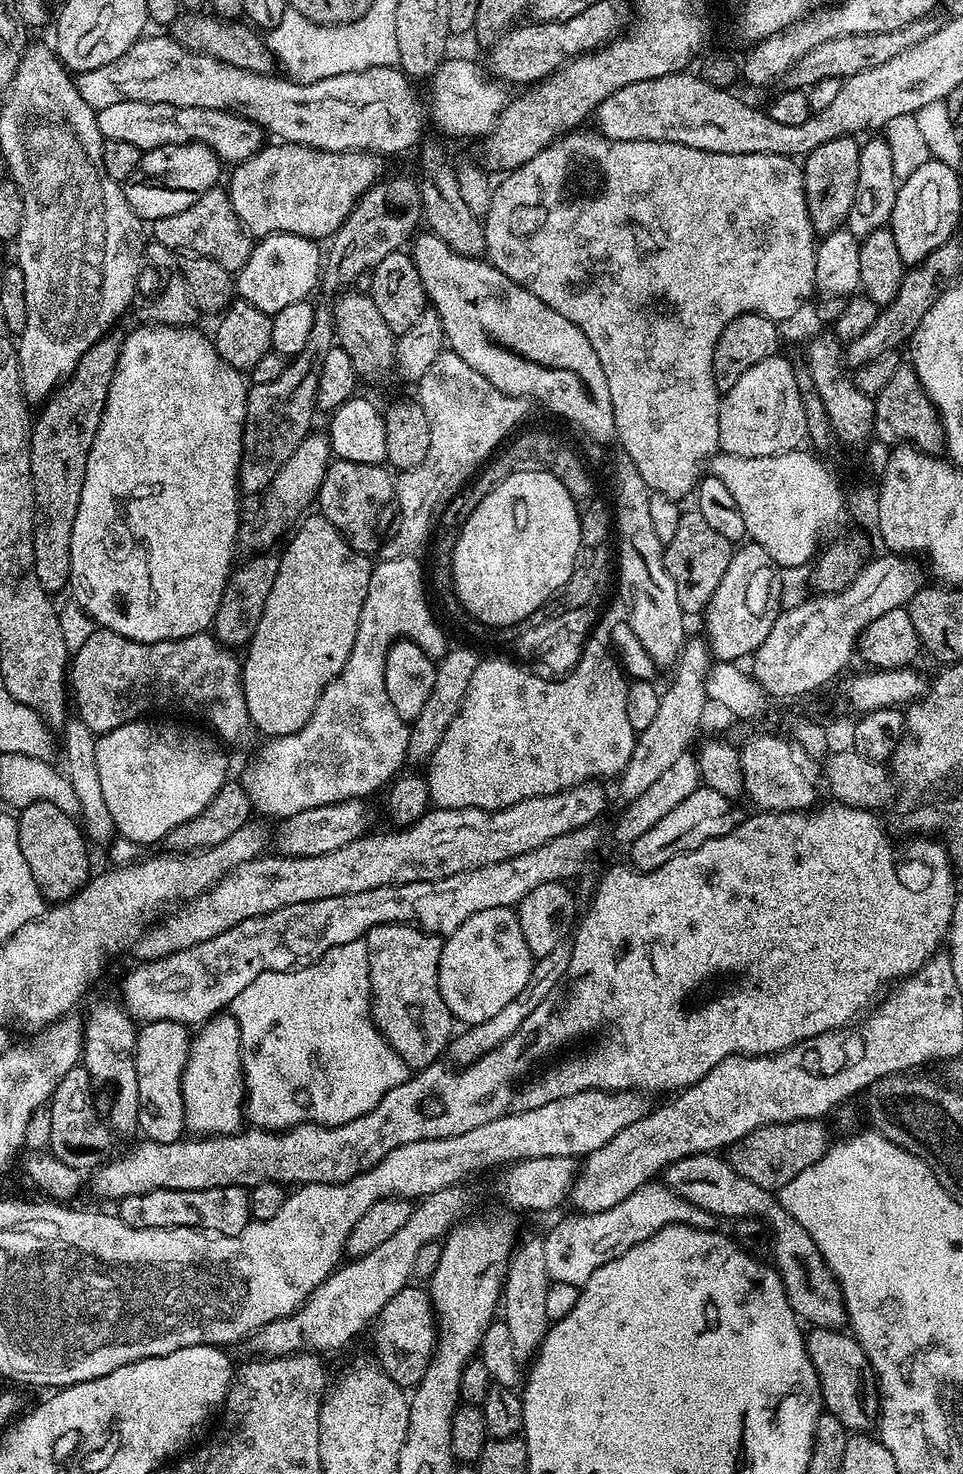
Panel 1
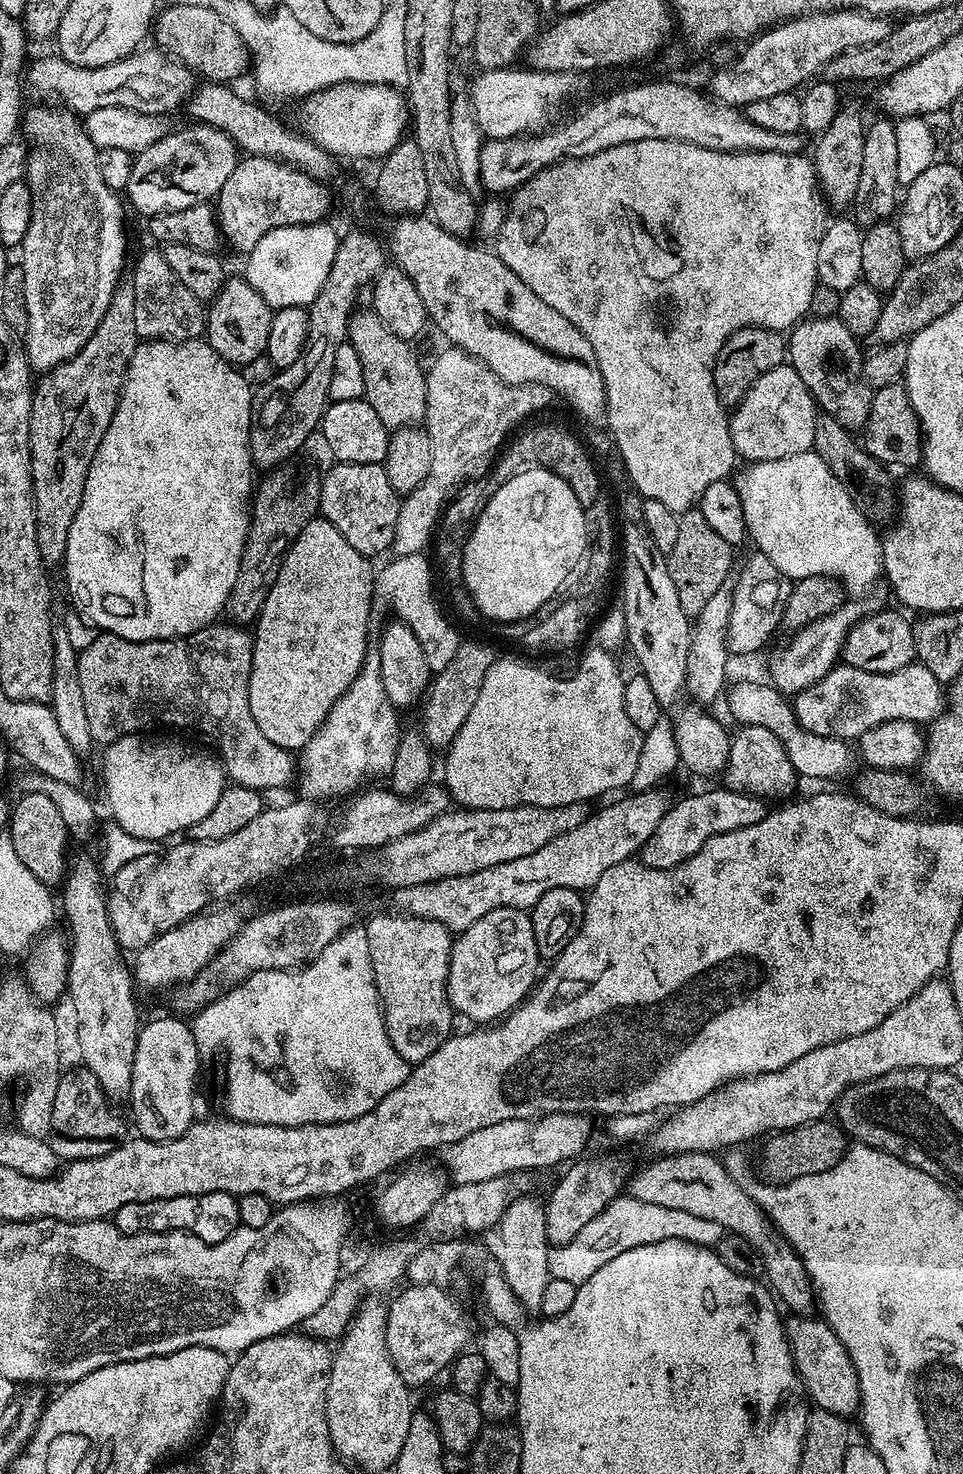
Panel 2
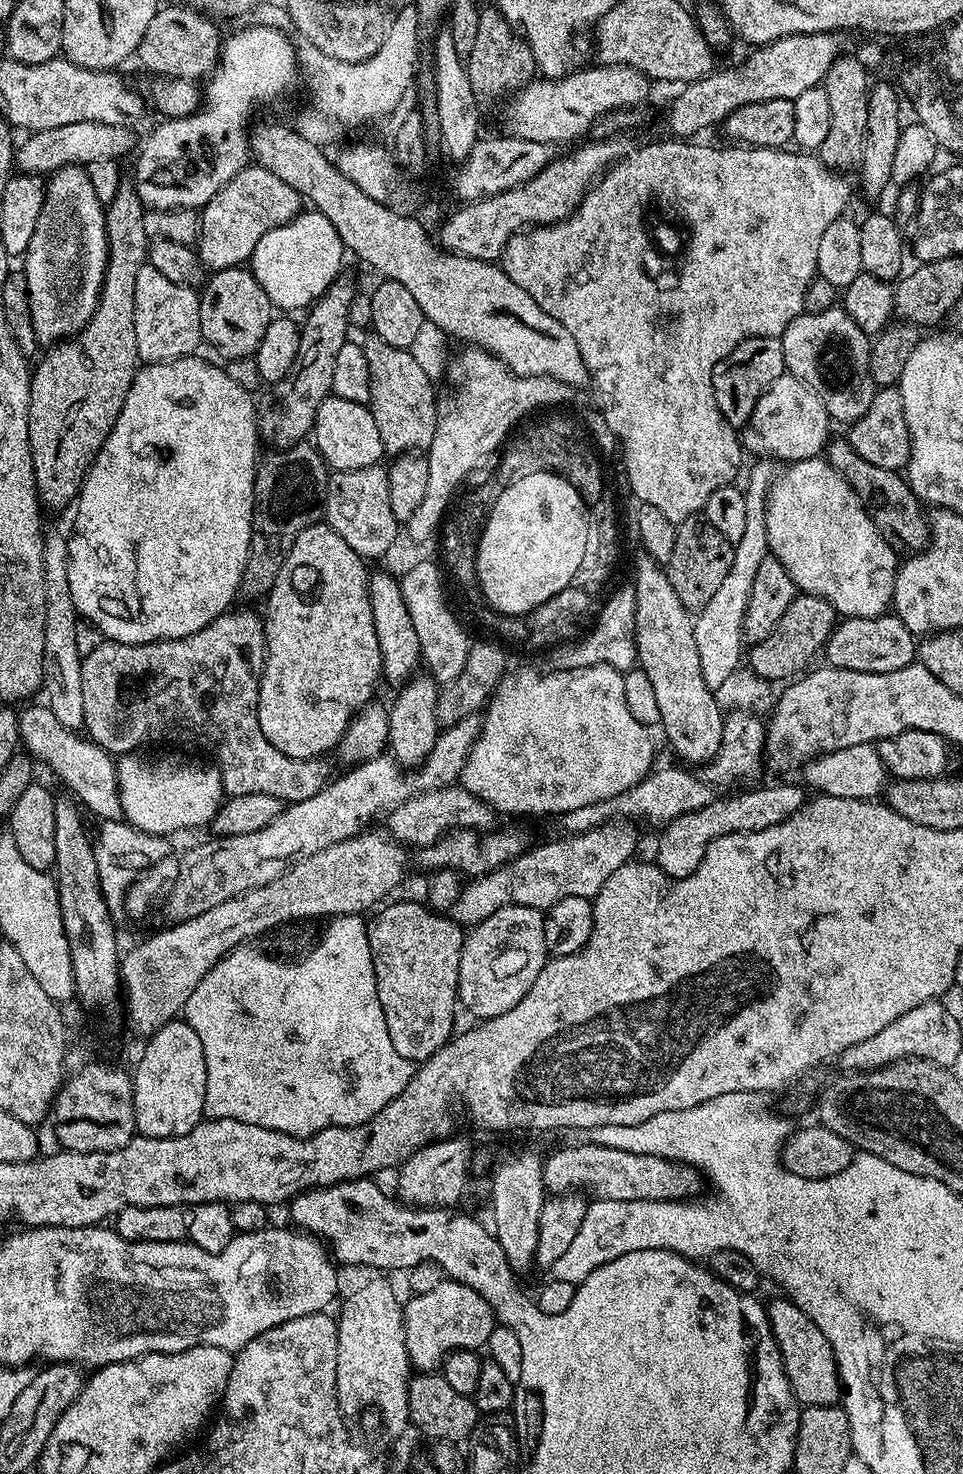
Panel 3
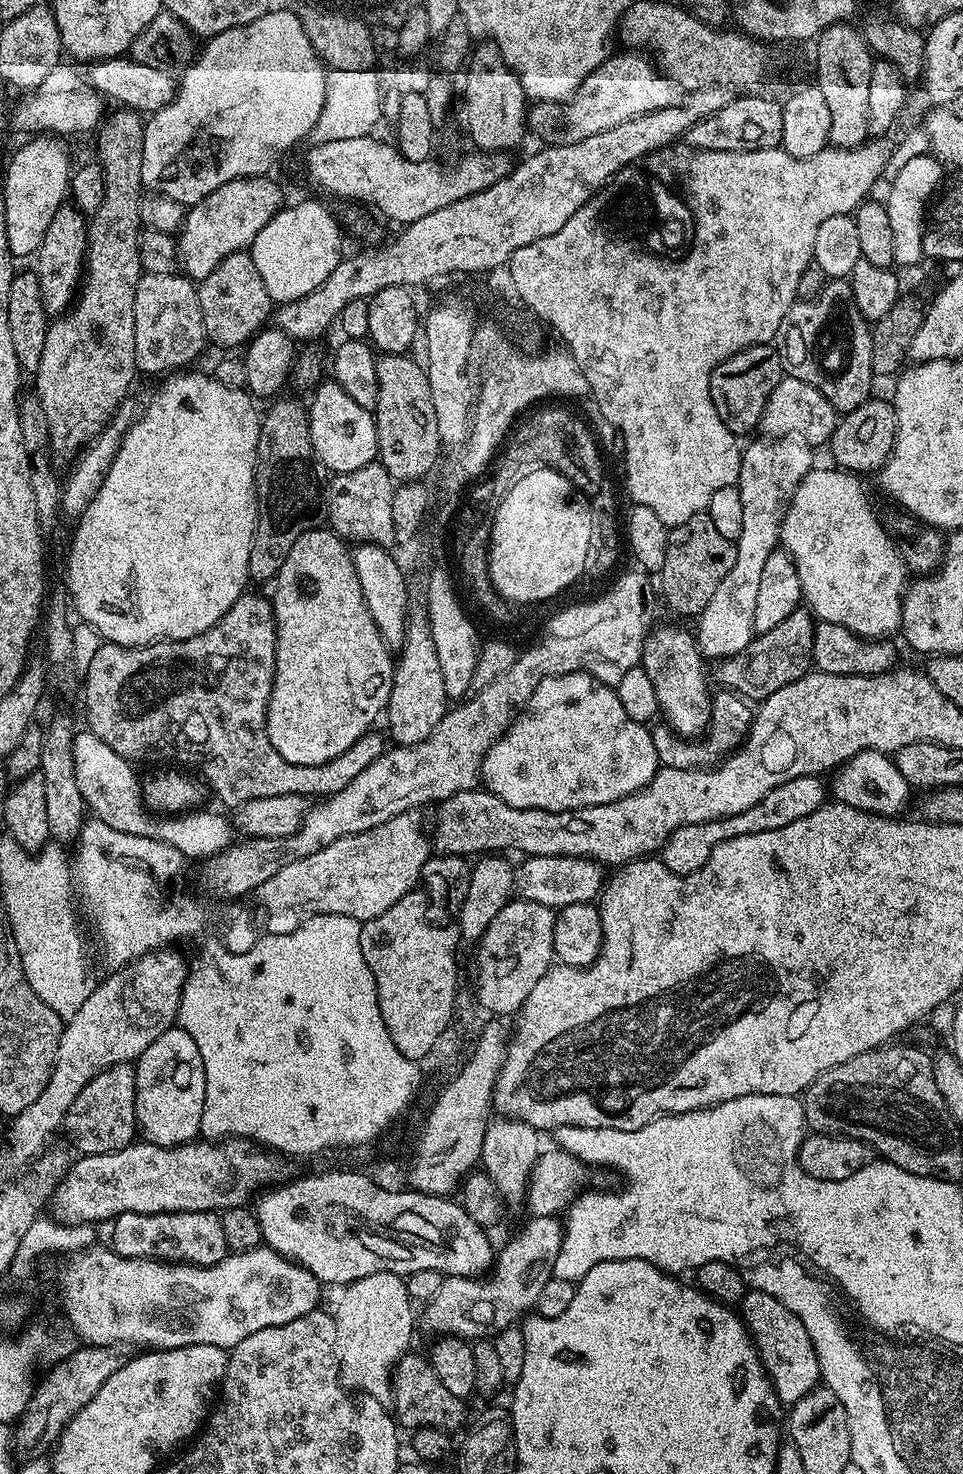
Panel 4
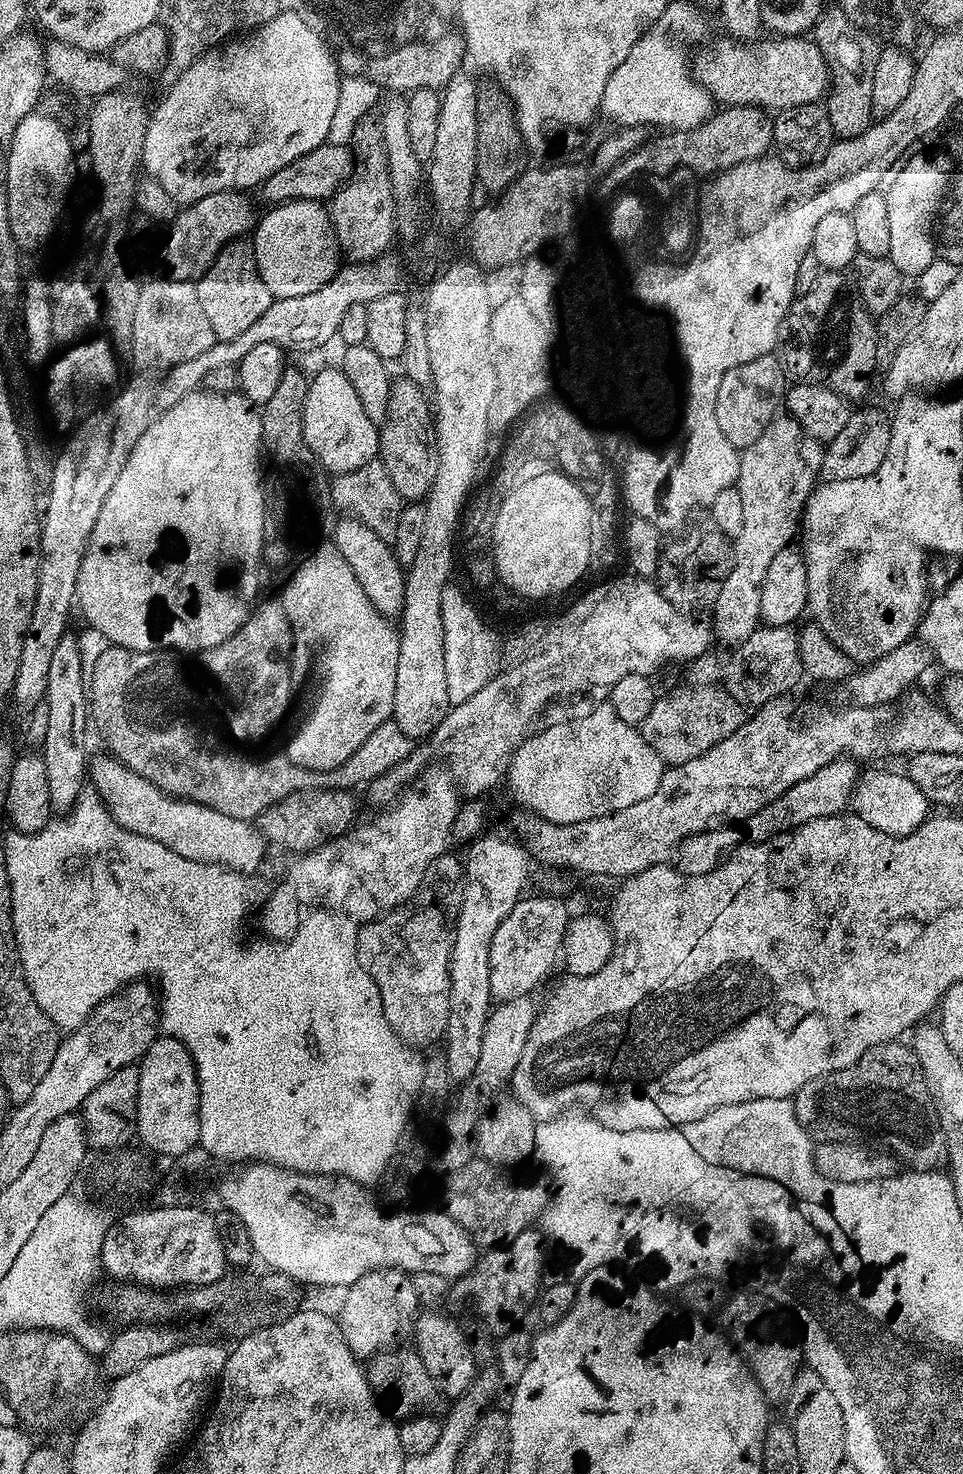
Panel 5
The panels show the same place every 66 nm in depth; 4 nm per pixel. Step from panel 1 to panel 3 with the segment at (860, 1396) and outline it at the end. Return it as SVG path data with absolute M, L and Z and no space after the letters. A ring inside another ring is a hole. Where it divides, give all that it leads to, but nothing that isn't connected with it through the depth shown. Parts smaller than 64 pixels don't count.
M787 1298L767 1301L768 1324L772 1327L772 1336L776 1339L776 1349L780 1352L786 1378L792 1387L792 1393L801 1405L836 1404L841 1399L840 1375L836 1369L836 1359L830 1342L814 1322L798 1305Z

